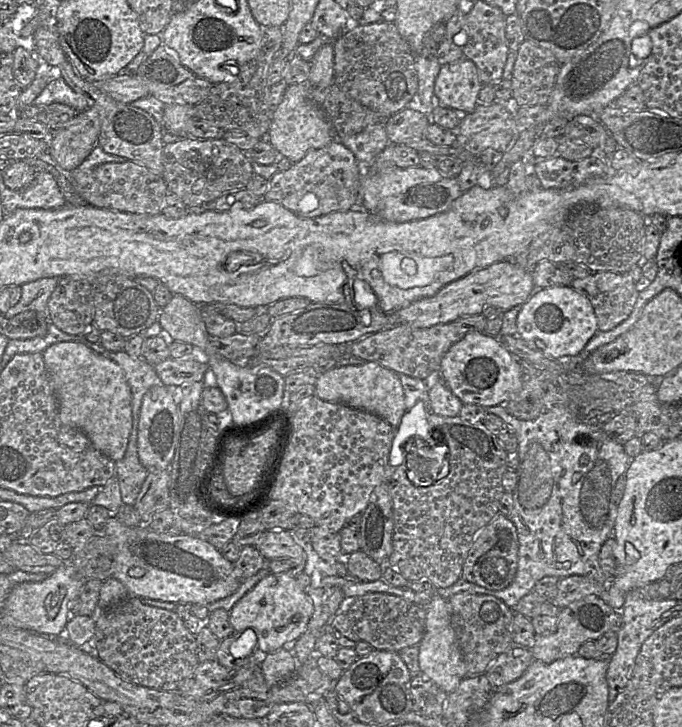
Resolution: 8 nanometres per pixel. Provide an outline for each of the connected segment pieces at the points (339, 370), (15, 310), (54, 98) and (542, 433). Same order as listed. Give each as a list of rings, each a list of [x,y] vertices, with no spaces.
[[[376,362],[335,367],[319,375],[314,395],[326,402],[344,404],[376,415],[394,428],[400,425],[406,413],[404,391],[398,374]]]
[[[47,277],[23,284],[20,300],[3,315],[6,318],[12,318],[27,310],[47,312],[49,298],[58,280],[59,278],[56,277]]]
[[[63,78],[51,80],[36,97],[33,105],[48,106],[52,103],[70,106],[77,112],[82,112],[88,107],[86,98],[72,89]]]
[[[555,405],[534,420],[520,420],[512,416],[505,406],[485,407],[487,413],[500,417],[511,426],[518,441],[517,484],[513,491],[514,507],[510,519],[518,535],[518,566],[513,581],[503,590],[489,590],[482,586],[459,579],[448,588],[437,589],[436,593],[449,600],[455,594],[492,595],[514,608],[525,595],[529,594],[536,583],[546,576],[559,579],[571,575],[586,576],[607,586],[610,579],[599,565],[599,552],[603,543],[612,537],[618,505],[612,501],[612,491],[618,478],[625,475],[633,460],[624,450],[624,444],[611,439],[602,427],[583,423],[577,414],[566,405]]]

